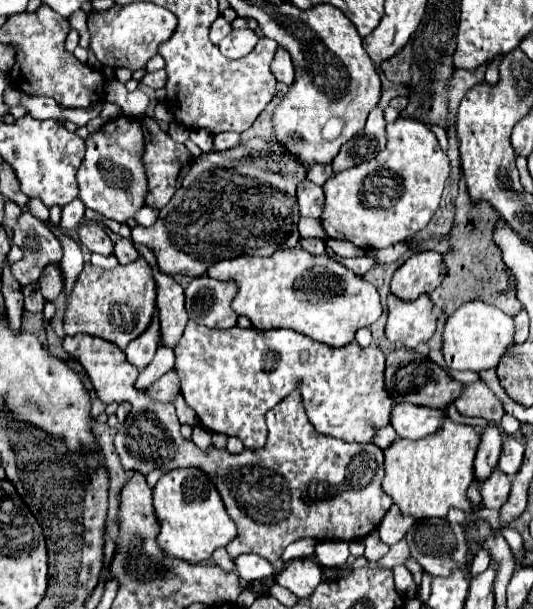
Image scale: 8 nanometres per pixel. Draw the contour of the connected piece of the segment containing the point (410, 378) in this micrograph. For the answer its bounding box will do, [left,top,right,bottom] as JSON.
[384,350,462,408]

